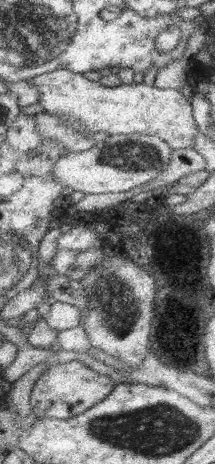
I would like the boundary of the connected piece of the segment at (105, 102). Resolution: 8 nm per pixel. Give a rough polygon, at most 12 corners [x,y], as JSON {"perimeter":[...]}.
{"perimeter":[[67,69],[30,80],[76,131],[150,134],[172,150],[199,132],[180,90],[104,86]]}

